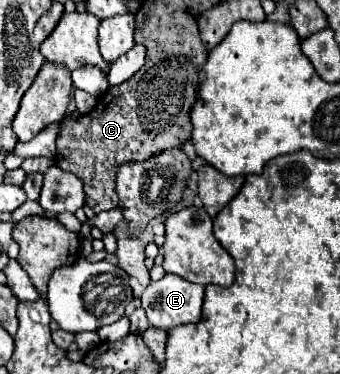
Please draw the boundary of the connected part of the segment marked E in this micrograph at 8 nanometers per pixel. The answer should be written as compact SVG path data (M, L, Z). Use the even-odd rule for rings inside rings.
M165 274L145 288L141 306L145 308L151 326L171 330L179 324L199 320L203 294L205 286L191 284L175 274Z

